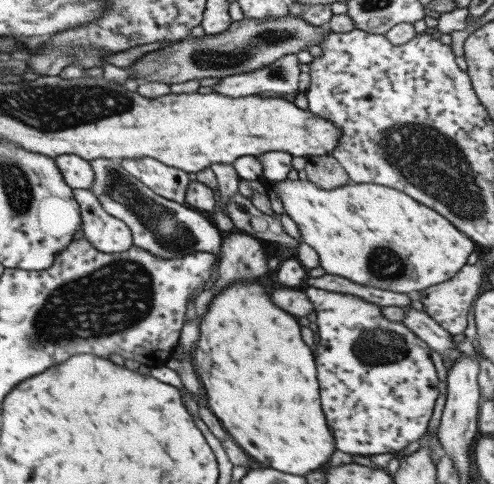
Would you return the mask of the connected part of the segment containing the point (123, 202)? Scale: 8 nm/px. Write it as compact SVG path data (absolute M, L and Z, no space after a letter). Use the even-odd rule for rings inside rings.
M93 159L88 163L93 172L93 183L89 190L107 214L127 225L132 236L132 245L164 259L184 257L194 252L210 252L215 257L215 262L202 290L211 289L218 277L219 247L222 241L222 235L217 227L209 219L203 217L199 211L156 195L139 180L131 177L126 170L123 170L117 160Z

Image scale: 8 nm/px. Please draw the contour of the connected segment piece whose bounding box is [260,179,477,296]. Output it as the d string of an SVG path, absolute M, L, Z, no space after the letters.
M299 179L260 182L266 192L271 190L279 198L283 212L295 222L303 242L318 254L324 272L342 276L361 286L415 296L424 288L449 280L467 262L467 256L477 250L477 244L448 220L443 220L443 216L394 188L350 182L337 188L322 189Z

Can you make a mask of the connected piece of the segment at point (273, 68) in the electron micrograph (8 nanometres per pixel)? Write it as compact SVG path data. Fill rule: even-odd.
M296 54L281 56L271 64L251 72L221 78L212 90L223 96L238 98L273 92L273 94L295 94L298 92L298 68Z

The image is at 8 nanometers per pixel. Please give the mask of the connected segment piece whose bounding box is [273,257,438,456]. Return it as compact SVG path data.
M295 257L284 259L283 262L279 263L275 268L273 277L279 282L281 288L283 288L283 286L289 286L291 289L302 290L313 305L316 314L316 322L314 324L316 326L317 336L319 336L319 341L317 341L317 355L314 357L316 377L318 380L318 392L320 396L321 410L323 410L323 414L325 414L327 426L333 428L333 434L335 436L334 445L336 446L336 449L341 450L341 452L345 452L348 455L354 454L359 456L369 456L371 454L396 454L405 448L409 442L415 442L415 440L420 439L423 436L423 433L426 432L429 420L431 420L433 403L438 395L437 375L435 375L435 368L433 367L433 363L431 363L431 357L429 355L430 348L425 342L420 338L417 338L417 336L415 336L408 328L405 328L401 322L387 321L387 319L381 315L381 306L378 304L367 302L358 296L353 296L346 292L329 292L328 290L320 288L308 287L305 285L307 270Z

